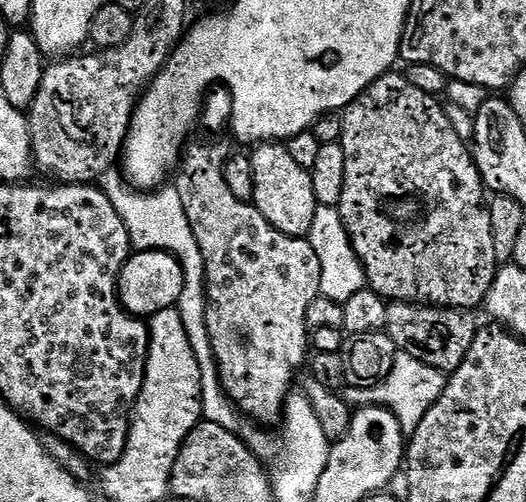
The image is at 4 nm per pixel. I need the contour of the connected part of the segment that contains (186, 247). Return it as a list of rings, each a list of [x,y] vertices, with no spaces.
[[[116,169],[102,173],[98,186],[106,193],[106,197],[110,197],[110,205],[114,205],[114,209],[118,209],[118,217],[122,217],[136,251],[169,251],[182,265],[184,284],[178,310],[182,323],[186,325],[186,335],[190,337],[190,347],[194,349],[194,357],[198,357],[202,377],[200,400],[204,410],[203,418],[217,425],[225,426],[230,431],[236,431],[238,408],[228,398],[223,385],[220,384],[214,349],[210,345],[210,333],[206,327],[208,284],[204,282],[202,249],[198,249],[198,241],[194,237],[194,229],[190,229],[190,221],[186,221],[186,209],[182,205],[180,192],[172,185],[165,185],[154,191],[139,190],[133,187],[127,178]]]

